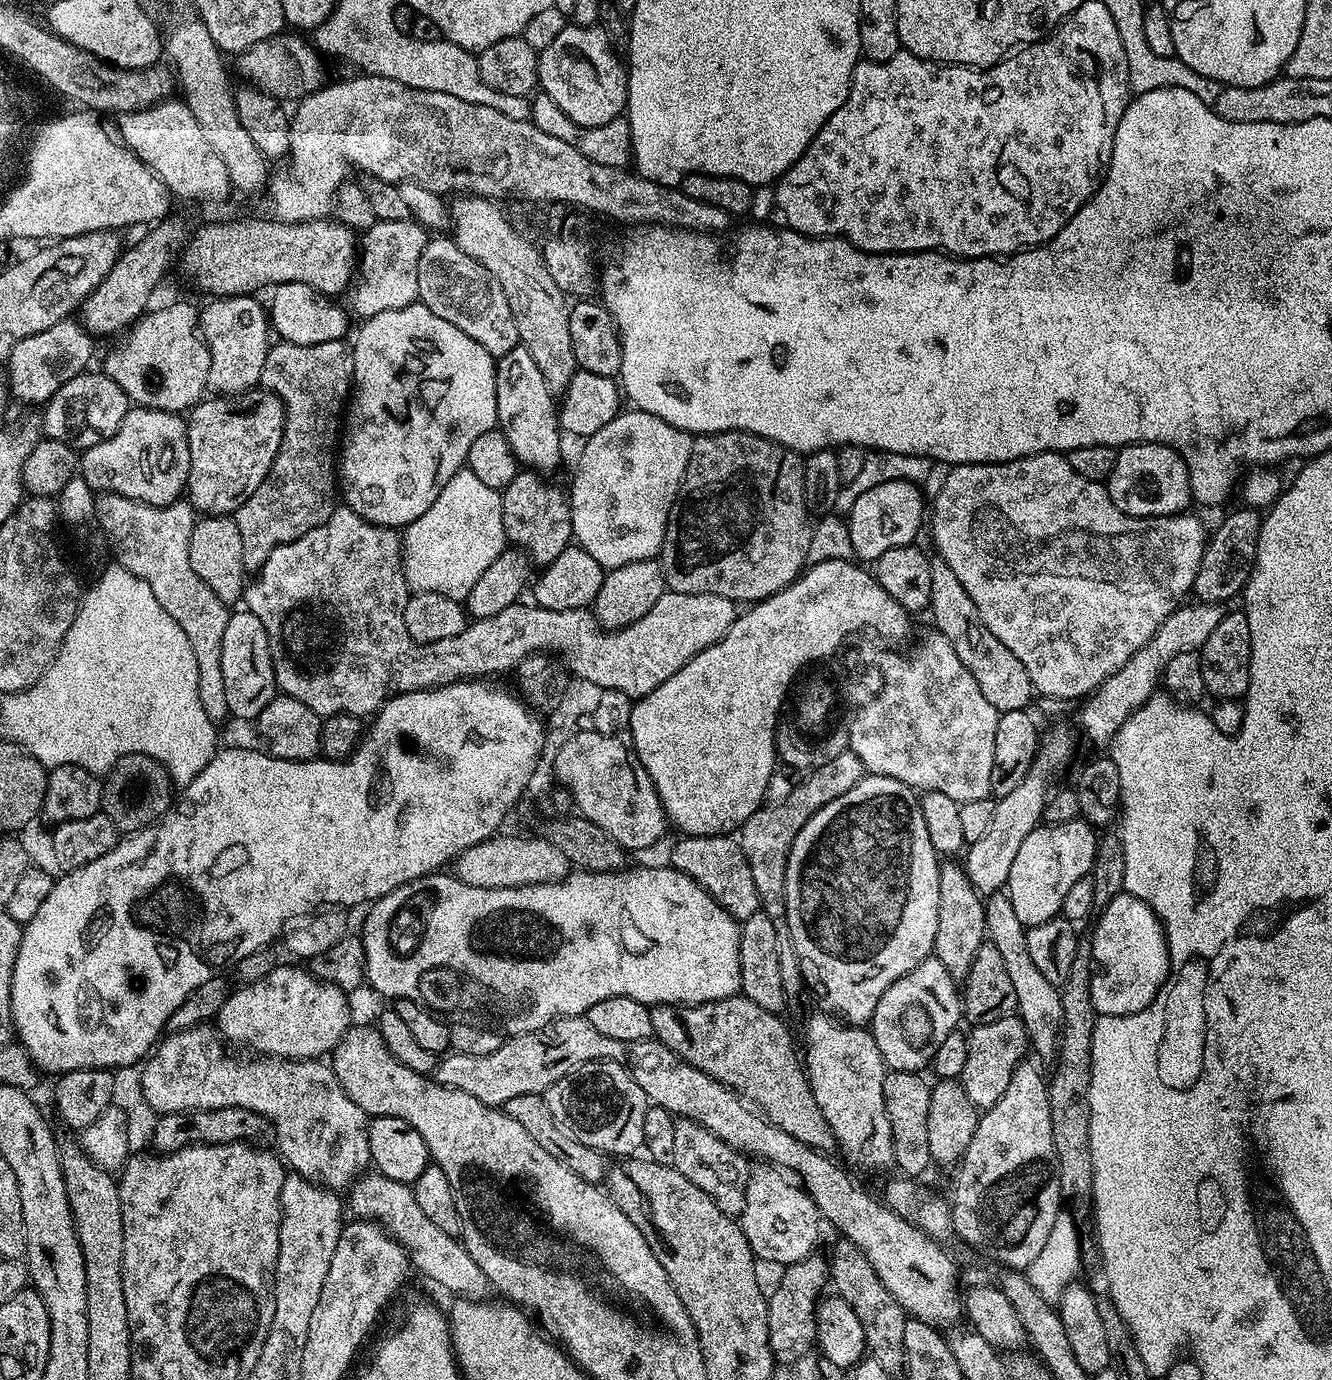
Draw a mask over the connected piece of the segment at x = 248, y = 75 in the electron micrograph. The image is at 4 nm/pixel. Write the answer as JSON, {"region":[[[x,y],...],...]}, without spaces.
{"region":[[[283,32],[277,36],[271,36],[270,39],[264,39],[241,53],[237,57],[238,70],[247,79],[245,81],[281,102],[288,102],[288,100],[292,100],[291,102],[299,101],[323,87],[326,82],[326,79],[324,80],[324,66],[321,60],[323,57],[311,41],[306,42],[300,36],[303,35],[296,32]]]}

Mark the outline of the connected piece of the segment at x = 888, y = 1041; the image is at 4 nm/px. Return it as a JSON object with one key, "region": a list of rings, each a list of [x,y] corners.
{"region":[[[934,958],[921,962],[914,970],[910,970],[898,982],[894,982],[882,994],[876,1007],[876,1013],[870,1021],[870,1031],[877,1045],[883,1052],[884,1063],[894,1072],[916,1072],[920,1067],[927,1065],[938,1049],[949,1043],[948,1035],[956,1028],[956,1023],[962,1020],[962,996],[958,991],[957,981]]]}

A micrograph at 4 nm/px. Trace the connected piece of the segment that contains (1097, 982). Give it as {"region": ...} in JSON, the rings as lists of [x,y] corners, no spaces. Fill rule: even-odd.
{"region":[[[1123,890],[1095,917],[1092,942],[1090,998],[1097,1016],[1129,1016],[1150,1006],[1168,976],[1168,943],[1154,910],[1142,898]]]}

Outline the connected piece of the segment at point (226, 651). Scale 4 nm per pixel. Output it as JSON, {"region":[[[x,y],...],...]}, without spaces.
{"region":[[[247,610],[233,611],[226,622],[226,634],[222,634],[222,686],[226,690],[226,706],[228,707],[228,716],[234,718],[237,716],[240,720],[255,721],[262,710],[273,698],[278,695],[276,679],[274,678],[274,666],[270,658],[270,642],[266,638],[266,630],[262,622],[253,612]]]}

